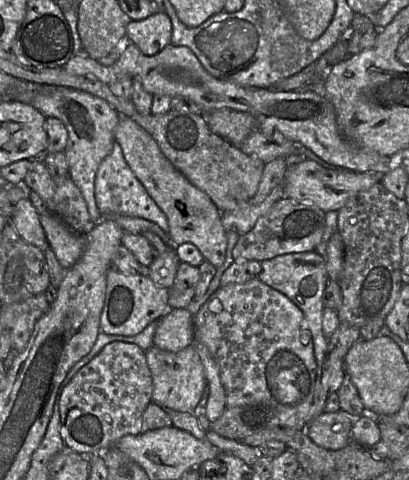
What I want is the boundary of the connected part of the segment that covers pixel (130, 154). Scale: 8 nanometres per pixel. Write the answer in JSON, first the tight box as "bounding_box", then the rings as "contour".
{"bounding_box":[114,116,227,269],"contour":[[[119,116],[114,138],[134,175],[166,215],[171,243],[174,246],[192,243],[205,260],[216,269],[220,267],[225,260],[227,234],[222,225],[221,212],[210,197],[191,184],[165,157],[152,136],[131,118]]]}

